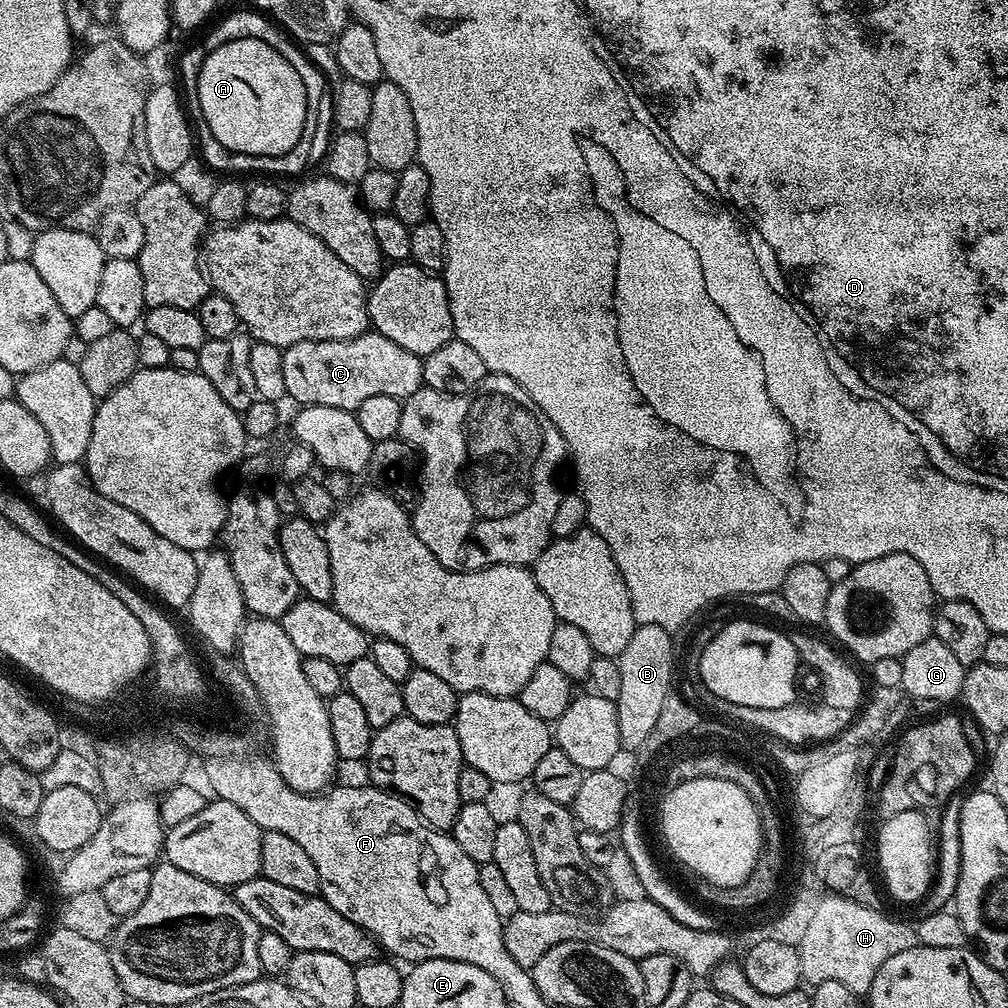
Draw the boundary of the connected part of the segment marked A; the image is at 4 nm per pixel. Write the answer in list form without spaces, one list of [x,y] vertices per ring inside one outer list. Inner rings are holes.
[[[238,36],[225,42],[225,44],[217,44],[212,51],[207,53],[202,62],[199,72],[196,74],[196,82],[194,85],[196,91],[196,100],[200,103],[199,119],[206,126],[210,126],[210,134],[214,134],[214,138],[218,138],[218,142],[222,142],[222,146],[227,152],[234,152],[237,156],[285,156],[290,150],[294,150],[294,146],[298,142],[298,138],[302,138],[302,130],[306,126],[306,86],[302,82],[302,78],[298,78],[298,70],[294,70],[294,66],[290,66],[290,62],[282,54],[278,54],[278,50],[274,50],[274,46],[270,46],[266,42],[262,42],[258,38],[250,38],[249,36]]]

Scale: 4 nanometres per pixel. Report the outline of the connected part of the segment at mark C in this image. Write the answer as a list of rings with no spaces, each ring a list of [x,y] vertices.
[[[369,330],[363,332],[360,336],[355,336],[352,340],[303,340],[297,344],[292,344],[289,348],[283,349],[284,357],[282,358],[282,375],[286,378],[286,390],[291,399],[297,400],[297,405],[317,404],[318,406],[338,406],[347,412],[355,412],[358,406],[362,406],[362,402],[366,402],[366,398],[370,398],[373,394],[390,394],[390,398],[398,398],[402,402],[407,400],[409,396],[413,396],[420,388],[424,387],[424,361],[421,357],[416,356],[410,350],[402,350],[402,346],[398,346],[398,342],[390,342],[390,338],[386,338],[381,332]]]

